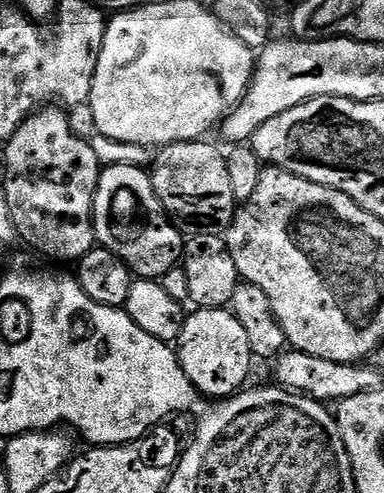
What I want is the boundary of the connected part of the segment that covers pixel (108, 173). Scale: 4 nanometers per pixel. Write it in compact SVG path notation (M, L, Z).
M105 165L101 169L94 196L92 223L96 229L97 243L121 258L137 279L160 280L181 261L181 231L164 211L163 204L154 192L151 173L147 169Z

